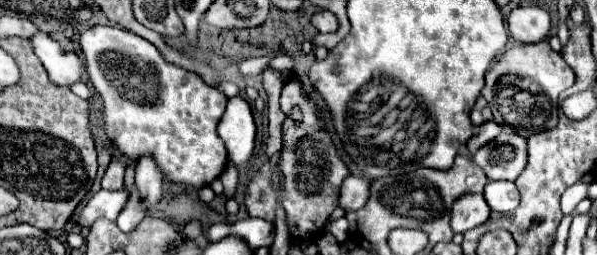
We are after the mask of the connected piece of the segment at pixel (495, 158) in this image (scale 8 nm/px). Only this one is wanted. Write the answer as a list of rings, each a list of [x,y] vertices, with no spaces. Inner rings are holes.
[[[501,133],[471,157],[489,179],[515,181],[527,165],[527,141],[515,133]]]

